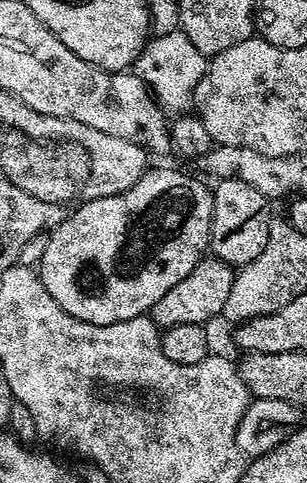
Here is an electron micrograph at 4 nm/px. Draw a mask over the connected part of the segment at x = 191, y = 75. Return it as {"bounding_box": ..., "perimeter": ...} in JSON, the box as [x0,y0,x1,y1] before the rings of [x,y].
{"bounding_box":[131,29,206,115],"perimeter":[[[176,29],[167,35],[150,36],[131,69],[139,79],[143,79],[143,83],[166,114],[181,115],[188,110],[185,109],[188,105],[190,108],[194,104],[206,64],[206,57],[191,43],[191,39],[187,39],[185,33]]]}

